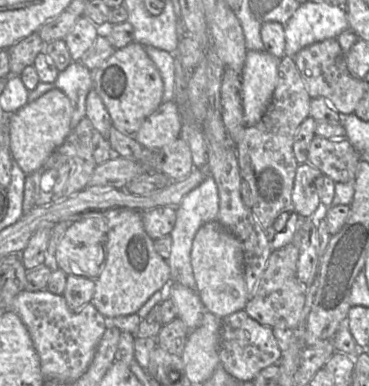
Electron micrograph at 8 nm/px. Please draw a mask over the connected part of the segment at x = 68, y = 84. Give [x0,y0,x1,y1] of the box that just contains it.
[28,61,93,129]

